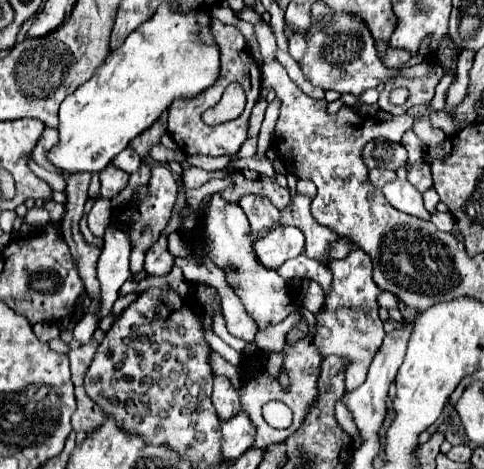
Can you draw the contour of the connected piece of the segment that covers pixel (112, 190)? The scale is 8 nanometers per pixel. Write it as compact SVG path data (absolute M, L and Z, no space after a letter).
M110 164L100 172L100 182L102 182L102 192L100 192L102 198L110 200L112 196L118 196L118 192L126 188L128 174Z

